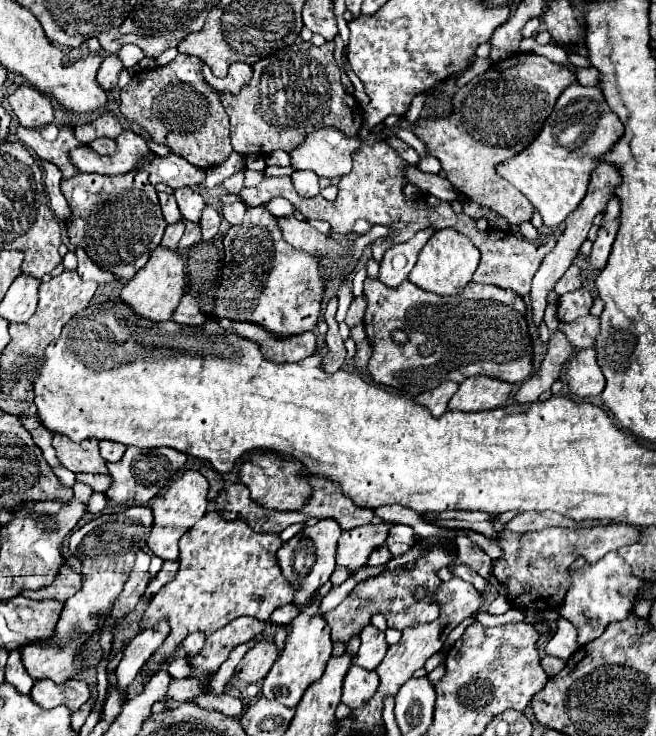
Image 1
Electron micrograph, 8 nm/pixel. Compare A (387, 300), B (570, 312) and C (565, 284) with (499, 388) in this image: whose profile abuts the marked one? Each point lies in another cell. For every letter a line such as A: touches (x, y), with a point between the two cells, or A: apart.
A: touches (487, 376)
B: apart
C: apart

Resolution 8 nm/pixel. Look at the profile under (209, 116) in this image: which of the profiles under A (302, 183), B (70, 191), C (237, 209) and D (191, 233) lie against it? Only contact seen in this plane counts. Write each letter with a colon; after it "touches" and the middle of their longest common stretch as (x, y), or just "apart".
A: apart
B: touches (188, 161)
C: apart
D: apart

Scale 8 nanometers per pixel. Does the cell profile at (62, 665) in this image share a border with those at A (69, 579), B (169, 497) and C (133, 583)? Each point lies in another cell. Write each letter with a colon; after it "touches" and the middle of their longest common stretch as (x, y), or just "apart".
A: touches (79, 590)
B: touches (151, 526)
C: touches (126, 579)

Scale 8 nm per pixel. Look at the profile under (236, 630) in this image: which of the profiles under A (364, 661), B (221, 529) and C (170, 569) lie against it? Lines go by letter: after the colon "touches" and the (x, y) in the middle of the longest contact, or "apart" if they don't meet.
A: apart
B: touches (233, 620)
C: apart

